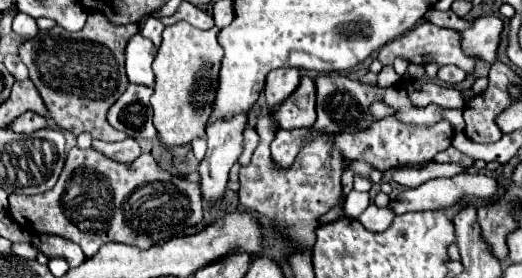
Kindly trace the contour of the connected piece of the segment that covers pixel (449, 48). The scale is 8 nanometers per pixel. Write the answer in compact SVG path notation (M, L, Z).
M421 22L421 24L417 24L411 32L403 34L403 36L399 36L399 38L395 38L395 40L391 40L389 44L385 44L385 46L379 50L379 60L383 62L383 66L393 64L393 60L395 60L397 56L409 60L411 64L419 64L419 66L425 66L425 64L429 64L429 62L437 62L437 64L441 64L441 66L445 66L445 64L455 64L455 66L463 68L467 74L471 74L473 68L475 68L475 60L471 60L469 56L465 56L463 50L461 50L459 32L449 30L449 28L435 26L435 24L431 24L431 22Z

